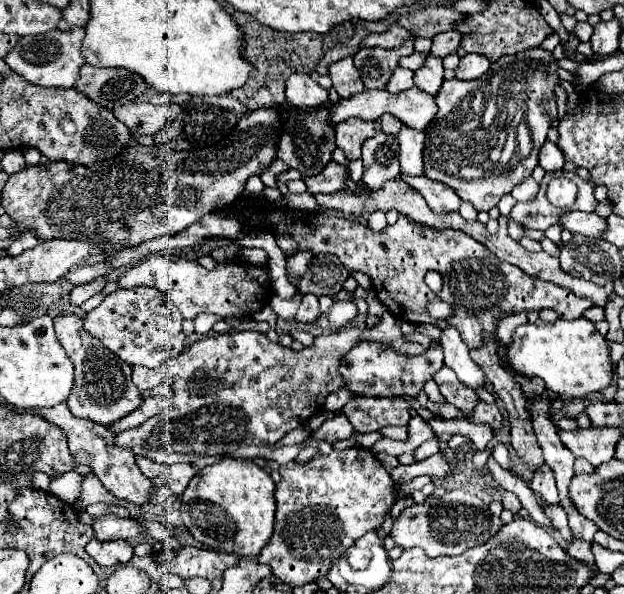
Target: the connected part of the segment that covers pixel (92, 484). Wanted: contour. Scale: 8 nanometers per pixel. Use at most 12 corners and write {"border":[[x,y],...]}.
{"border":[[83,475],[77,509],[93,503],[123,506],[133,519],[141,515],[138,505],[111,495],[98,478]]}

